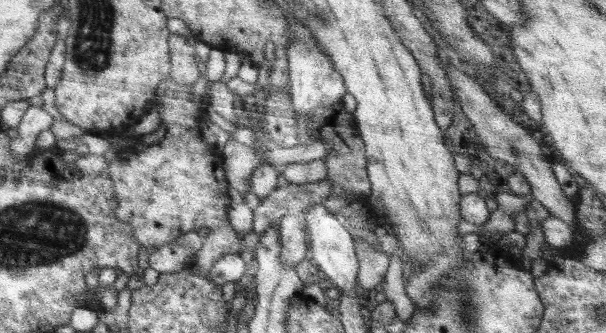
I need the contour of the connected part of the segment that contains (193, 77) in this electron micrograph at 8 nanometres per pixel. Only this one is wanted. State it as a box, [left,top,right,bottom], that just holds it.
[170,35,202,86]

